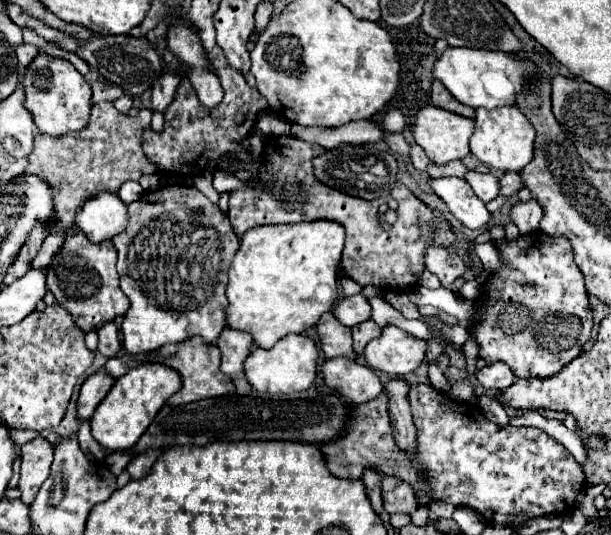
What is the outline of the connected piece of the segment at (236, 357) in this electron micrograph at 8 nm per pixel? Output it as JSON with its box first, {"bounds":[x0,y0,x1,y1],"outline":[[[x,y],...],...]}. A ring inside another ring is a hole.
{"bounds":[216,329,252,377],"outline":[[[224,329],[216,341],[220,353],[222,353],[222,365],[220,369],[234,377],[244,371],[244,361],[252,353],[252,335],[238,331],[238,329]]]}

